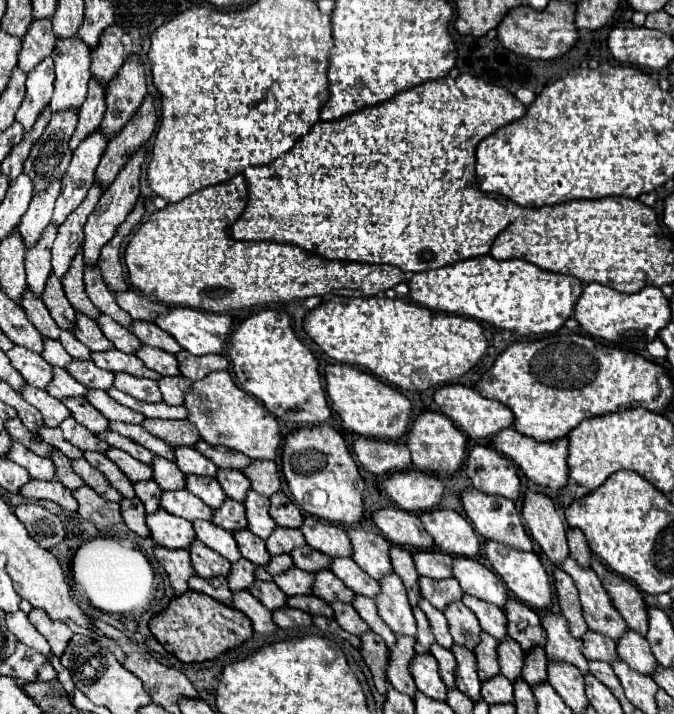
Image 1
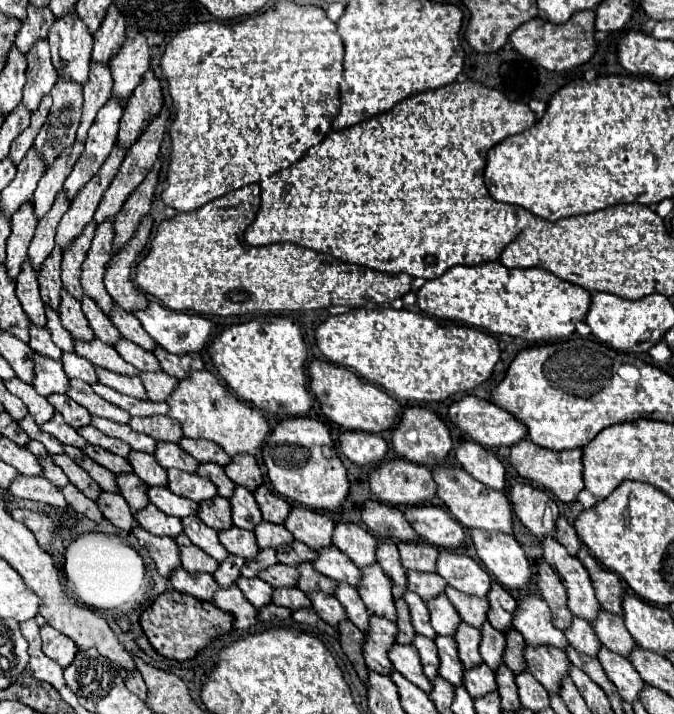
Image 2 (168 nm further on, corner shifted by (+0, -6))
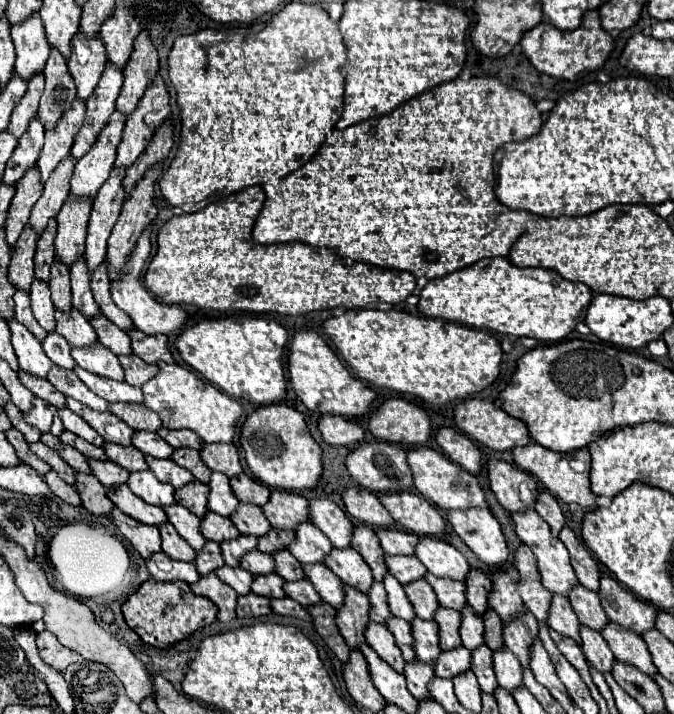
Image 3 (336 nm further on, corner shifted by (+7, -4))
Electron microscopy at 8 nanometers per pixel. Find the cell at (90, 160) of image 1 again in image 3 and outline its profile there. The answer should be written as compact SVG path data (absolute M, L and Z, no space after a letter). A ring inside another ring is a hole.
M107 61L105 71L103 71L95 91L87 101L85 121L73 139L71 155L75 159L83 157L89 151L89 147L97 139L97 133L107 125L109 115L115 111L115 101L117 101L121 85L123 85L123 71L117 65L113 65L111 61Z

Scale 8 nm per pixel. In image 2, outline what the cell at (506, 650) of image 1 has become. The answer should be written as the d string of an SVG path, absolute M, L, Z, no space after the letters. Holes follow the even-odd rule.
M492 625L482 627L482 643L480 643L480 655L484 663L496 671L496 667L502 665L504 661L504 649L506 649L506 635L496 631Z

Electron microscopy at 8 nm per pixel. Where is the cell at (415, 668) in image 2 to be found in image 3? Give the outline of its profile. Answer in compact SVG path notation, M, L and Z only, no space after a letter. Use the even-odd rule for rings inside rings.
M369 621L367 623L367 629L365 629L365 643L369 643L369 647L373 647L377 651L377 655L387 661L395 671L403 673L403 657L401 657L401 651L399 647L395 645L395 639L393 635L389 633L389 629L385 625L379 625L375 621Z

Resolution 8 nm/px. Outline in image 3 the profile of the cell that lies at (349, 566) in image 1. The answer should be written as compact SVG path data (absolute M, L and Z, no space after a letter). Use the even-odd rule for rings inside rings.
M309 521L295 529L295 541L287 547L299 563L323 563L325 553L333 549L331 541Z

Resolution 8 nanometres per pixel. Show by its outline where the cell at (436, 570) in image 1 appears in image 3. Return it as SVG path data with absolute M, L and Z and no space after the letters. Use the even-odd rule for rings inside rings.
M387 527L377 529L377 537L381 543L381 549L387 555L413 555L413 549L419 541L419 537L413 533L399 531L399 529L387 529Z

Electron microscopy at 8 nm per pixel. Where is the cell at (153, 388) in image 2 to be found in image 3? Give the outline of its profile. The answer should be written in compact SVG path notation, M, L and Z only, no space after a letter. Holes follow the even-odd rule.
M135 355L119 357L119 363L125 371L125 381L135 387L141 387L145 381L149 381L149 377L153 377L157 373L157 365L145 363L143 359L137 359Z

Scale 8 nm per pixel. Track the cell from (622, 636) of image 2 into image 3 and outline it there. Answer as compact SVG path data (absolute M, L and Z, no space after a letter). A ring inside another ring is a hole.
M577 583L569 591L569 603L571 603L577 619L585 627L595 629L595 631L601 631L607 625L605 611L601 609L601 603L599 603L599 597L597 597L595 591L589 591L589 589L585 589L583 585Z

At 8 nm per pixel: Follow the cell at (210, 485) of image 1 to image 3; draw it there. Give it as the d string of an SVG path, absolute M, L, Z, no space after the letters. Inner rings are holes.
M147 455L145 463L159 481L169 483L173 487L181 487L181 485L187 485L189 481L195 481L195 477L187 469L179 467L173 459L157 459L157 457Z

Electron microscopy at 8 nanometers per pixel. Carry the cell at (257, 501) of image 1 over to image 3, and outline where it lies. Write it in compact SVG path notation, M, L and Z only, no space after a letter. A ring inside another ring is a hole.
M211 473L209 479L209 497L207 497L207 509L229 517L229 513L233 513L233 509L237 509L239 501L237 497L233 497L233 491L227 483L229 479L223 473Z

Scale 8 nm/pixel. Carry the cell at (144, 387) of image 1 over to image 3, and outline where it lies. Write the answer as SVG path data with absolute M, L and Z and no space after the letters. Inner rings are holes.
M95 341L87 347L73 347L71 355L75 357L75 363L91 373L97 373L101 377L109 377L115 381L123 379L123 369L119 365L119 359L113 351L109 351L105 345Z

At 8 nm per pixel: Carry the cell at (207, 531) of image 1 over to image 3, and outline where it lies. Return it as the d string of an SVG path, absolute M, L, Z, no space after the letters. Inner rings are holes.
M179 503L169 505L169 507L163 507L163 511L167 513L169 523L177 529L177 533L179 533L195 551L199 551L199 549L205 545L205 539L201 537L201 531L199 531L199 517L197 517L197 515L193 515L189 509L185 509L185 507L179 505Z

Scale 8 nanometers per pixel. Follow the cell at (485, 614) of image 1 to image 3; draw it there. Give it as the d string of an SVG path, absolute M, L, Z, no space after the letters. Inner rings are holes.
M425 573L423 577L435 591L437 601L441 607L449 607L455 611L461 611L465 607L465 583L463 581L455 581L455 579L441 579L441 577L433 577L431 573Z

